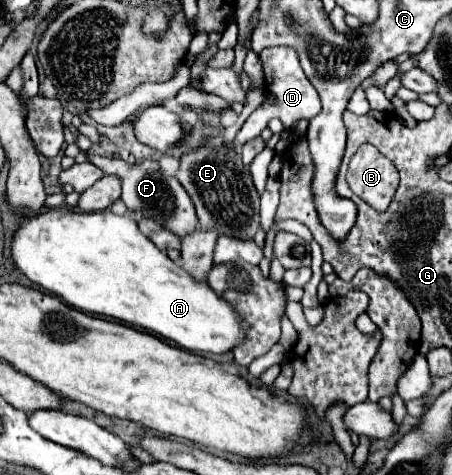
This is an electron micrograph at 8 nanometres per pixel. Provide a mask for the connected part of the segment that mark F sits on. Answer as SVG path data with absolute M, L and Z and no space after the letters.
M99 157L99 165L97 167L103 173L117 173L121 177L121 181L123 181L121 199L127 205L129 211L141 211L143 217L161 223L167 231L175 233L181 239L185 235L189 235L193 229L197 229L199 221L197 221L195 207L193 207L187 191L179 185L179 181L175 177L165 175L155 159L145 159L141 163L127 163L123 159Z

